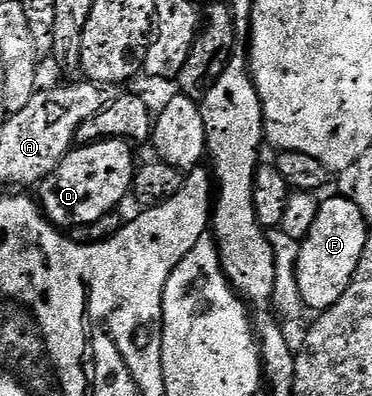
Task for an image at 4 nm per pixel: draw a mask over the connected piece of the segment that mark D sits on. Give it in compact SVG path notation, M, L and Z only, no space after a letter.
M115 139L71 148L54 172L41 182L40 208L46 220L59 230L69 231L76 225L96 223L96 219L113 214L134 184L136 160L129 148L125 140Z

